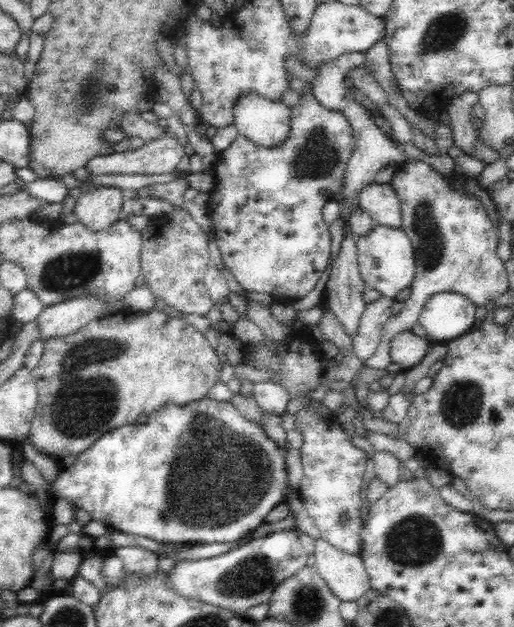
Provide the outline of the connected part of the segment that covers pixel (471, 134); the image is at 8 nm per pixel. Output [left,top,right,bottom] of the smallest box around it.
[445,91,479,155]

